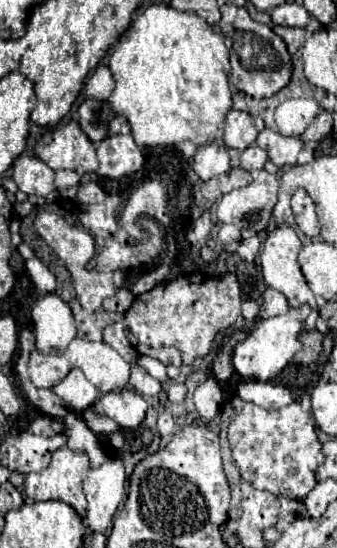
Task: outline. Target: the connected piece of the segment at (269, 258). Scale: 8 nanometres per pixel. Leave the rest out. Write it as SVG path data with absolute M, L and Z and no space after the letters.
M283 226L283 228L277 228L273 232L267 234L267 240L263 244L263 250L261 250L261 270L263 270L263 278L265 278L265 284L273 290L279 290L281 294L285 294L287 302L291 308L295 306L301 306L301 304L309 304L311 306L311 314L307 316L307 322L303 324L303 332L313 332L315 330L315 322L317 322L317 304L315 304L315 294L309 290L303 274L301 274L301 268L297 264L297 254L301 250L301 240L297 238L295 230L291 230L289 226Z

